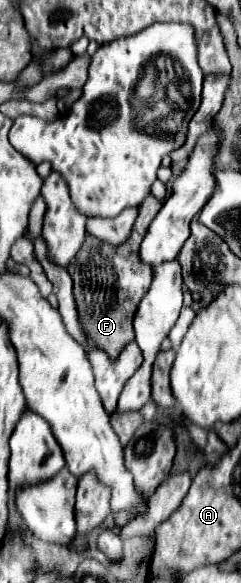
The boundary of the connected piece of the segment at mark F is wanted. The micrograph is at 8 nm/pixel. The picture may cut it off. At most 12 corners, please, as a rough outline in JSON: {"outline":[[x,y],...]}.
{"outline":[[162,201],[138,207],[122,245],[86,235],[66,267],[90,347],[132,341],[152,281],[140,243]]}

